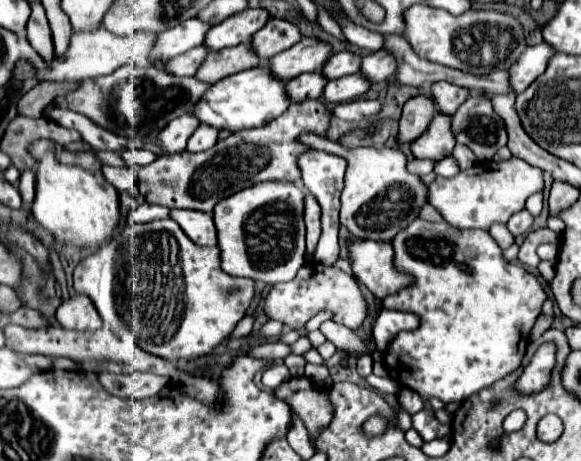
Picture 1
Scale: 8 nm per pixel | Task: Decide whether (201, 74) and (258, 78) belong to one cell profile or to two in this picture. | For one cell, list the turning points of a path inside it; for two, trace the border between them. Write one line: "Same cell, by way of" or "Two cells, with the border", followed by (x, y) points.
Two cells, with the border (210, 85), (219, 82), (219, 80), (231, 74), (244, 72), (261, 65)

